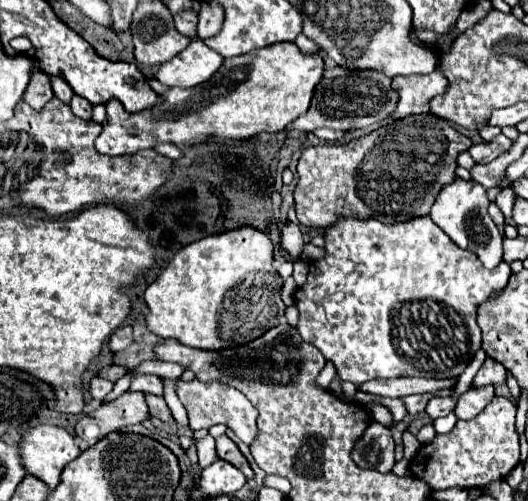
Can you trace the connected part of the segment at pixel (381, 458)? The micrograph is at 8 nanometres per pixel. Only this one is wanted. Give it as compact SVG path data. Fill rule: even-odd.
M370 422L364 436L352 450L352 460L360 468L376 472L392 472L394 468L394 440L386 426Z

